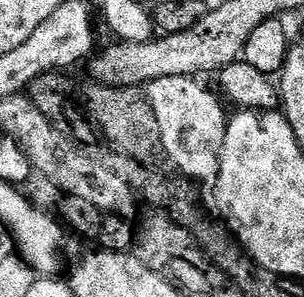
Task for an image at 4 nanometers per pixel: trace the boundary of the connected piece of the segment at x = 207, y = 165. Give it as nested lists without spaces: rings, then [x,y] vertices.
[[[168,76],[145,87],[146,101],[156,116],[161,149],[187,174],[185,177],[213,179],[218,173],[218,159],[226,139],[228,114],[218,103],[219,95],[205,90],[194,78]]]

